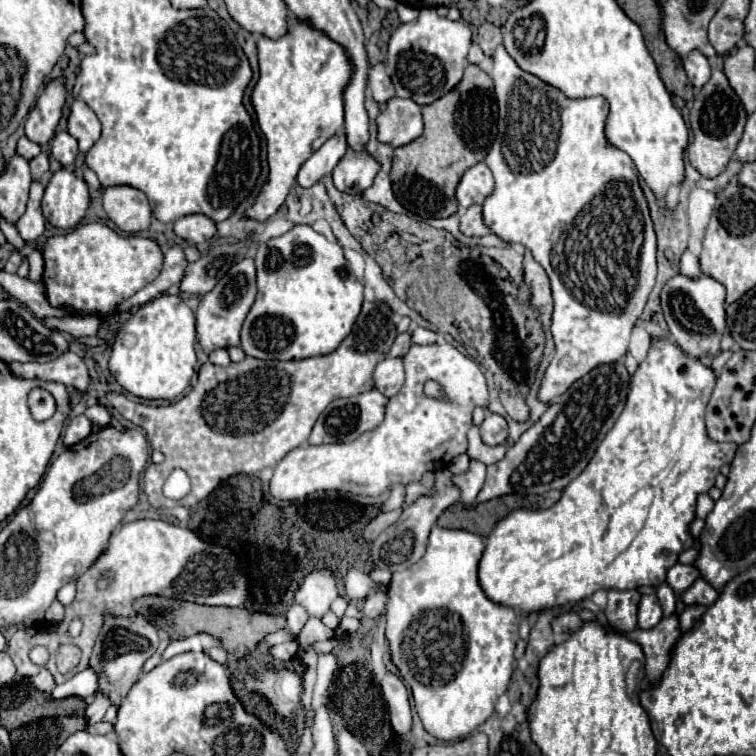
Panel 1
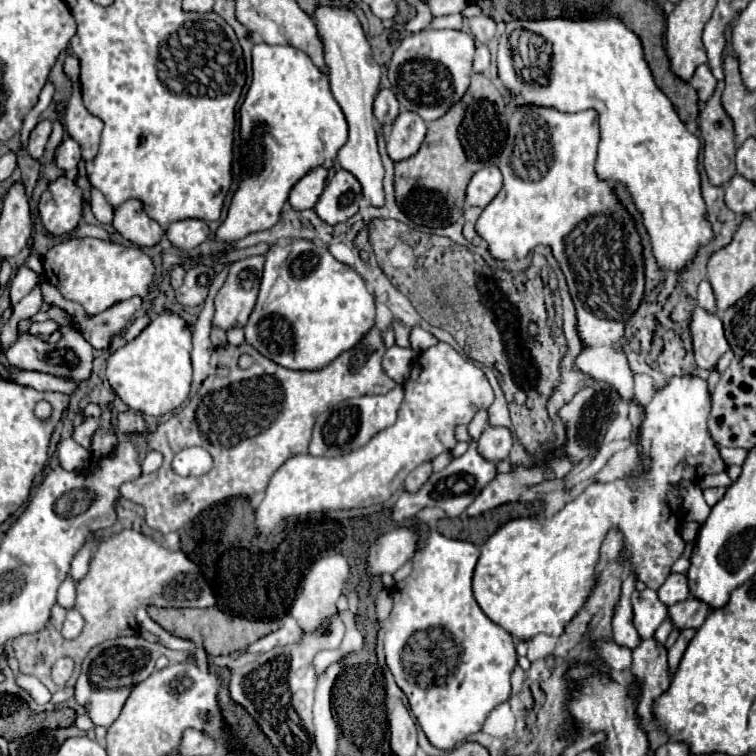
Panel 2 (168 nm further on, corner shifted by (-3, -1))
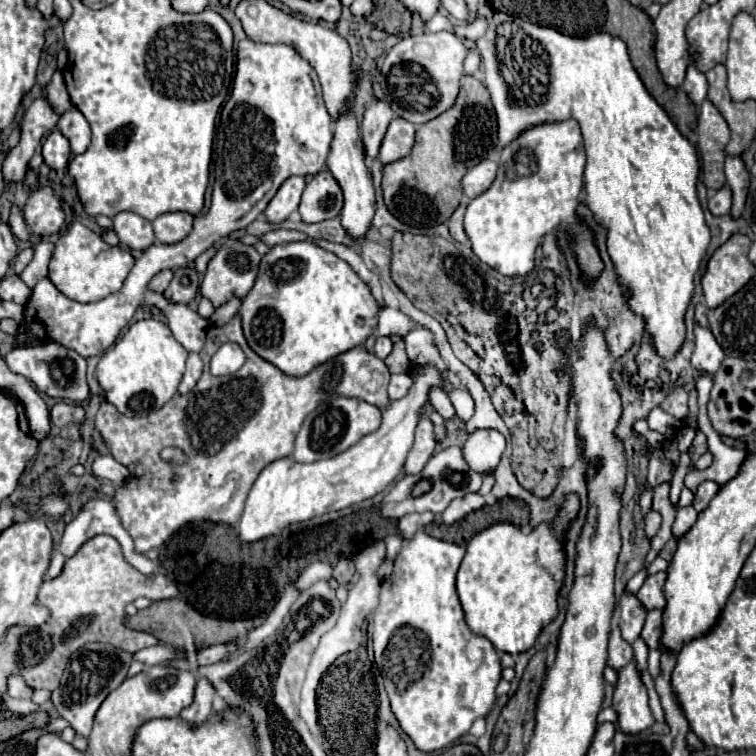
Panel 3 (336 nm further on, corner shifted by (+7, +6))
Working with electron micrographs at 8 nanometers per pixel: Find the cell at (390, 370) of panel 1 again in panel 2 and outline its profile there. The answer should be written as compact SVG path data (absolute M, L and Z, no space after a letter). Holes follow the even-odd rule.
M394 344L392 348L386 350L382 366L396 384L404 384L410 376L410 368L414 360L416 360L416 352L412 348L400 348Z

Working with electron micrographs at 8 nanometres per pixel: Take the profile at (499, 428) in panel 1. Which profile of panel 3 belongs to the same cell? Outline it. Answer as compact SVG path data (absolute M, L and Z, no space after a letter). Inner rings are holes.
M478 429L468 435L468 441L462 447L464 459L478 473L494 471L504 453L506 441L504 435L496 429Z

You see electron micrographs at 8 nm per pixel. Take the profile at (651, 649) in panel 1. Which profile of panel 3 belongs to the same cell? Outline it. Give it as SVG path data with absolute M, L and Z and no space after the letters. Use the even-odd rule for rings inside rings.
M630 661L618 671L612 707L618 713L618 725L624 733L640 733L654 723L648 707L648 691L640 675L642 671L638 669L636 661Z

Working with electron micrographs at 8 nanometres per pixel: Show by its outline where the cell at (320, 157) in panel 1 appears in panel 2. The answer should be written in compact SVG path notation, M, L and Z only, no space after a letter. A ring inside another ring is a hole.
M314 168L310 176L304 176L302 180L298 180L298 184L290 190L288 204L298 212L314 208L314 204L318 202L318 196L324 190L326 178L328 178L328 172L324 168Z

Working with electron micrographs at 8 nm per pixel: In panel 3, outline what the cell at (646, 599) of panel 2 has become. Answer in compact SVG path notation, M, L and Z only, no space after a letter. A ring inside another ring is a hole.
M624 591L622 593L622 599L620 599L620 629L622 629L622 637L632 643L642 627L644 627L644 621L646 621L646 609L644 605L640 605L638 597L630 591Z

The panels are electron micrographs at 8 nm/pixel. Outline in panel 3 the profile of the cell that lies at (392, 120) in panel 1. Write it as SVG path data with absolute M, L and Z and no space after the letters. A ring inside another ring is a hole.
M394 117L380 145L378 159L384 165L398 161L410 153L412 145L414 145L414 125L410 121L404 121L402 117Z

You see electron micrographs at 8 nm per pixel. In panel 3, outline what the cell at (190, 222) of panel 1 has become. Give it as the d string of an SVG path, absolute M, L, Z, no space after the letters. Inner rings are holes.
M164 213L152 221L160 243L178 243L192 231L194 217L190 213Z

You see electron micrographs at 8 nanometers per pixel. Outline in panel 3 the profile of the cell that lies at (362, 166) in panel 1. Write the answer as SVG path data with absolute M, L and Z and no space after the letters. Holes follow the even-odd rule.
M326 169L308 181L298 211L304 223L320 223L324 219L336 217L342 205L344 195L340 193L340 185Z

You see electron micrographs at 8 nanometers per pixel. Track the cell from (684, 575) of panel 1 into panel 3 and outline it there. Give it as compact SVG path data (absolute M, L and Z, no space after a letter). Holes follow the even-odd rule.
M654 573L644 581L644 585L636 595L646 609L658 609L666 605L664 583L666 583L666 573Z

